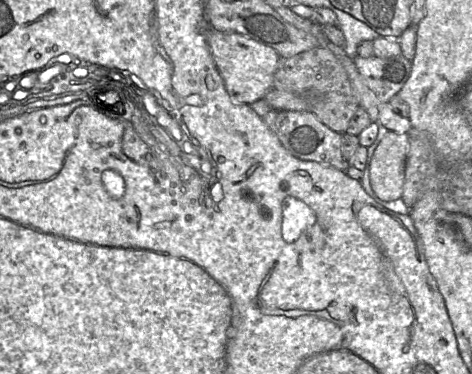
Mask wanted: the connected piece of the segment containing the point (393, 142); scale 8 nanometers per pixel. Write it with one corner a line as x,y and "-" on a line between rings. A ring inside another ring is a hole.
392,131
375,149
370,163
370,185
380,200
389,202
402,198
408,150
408,134

